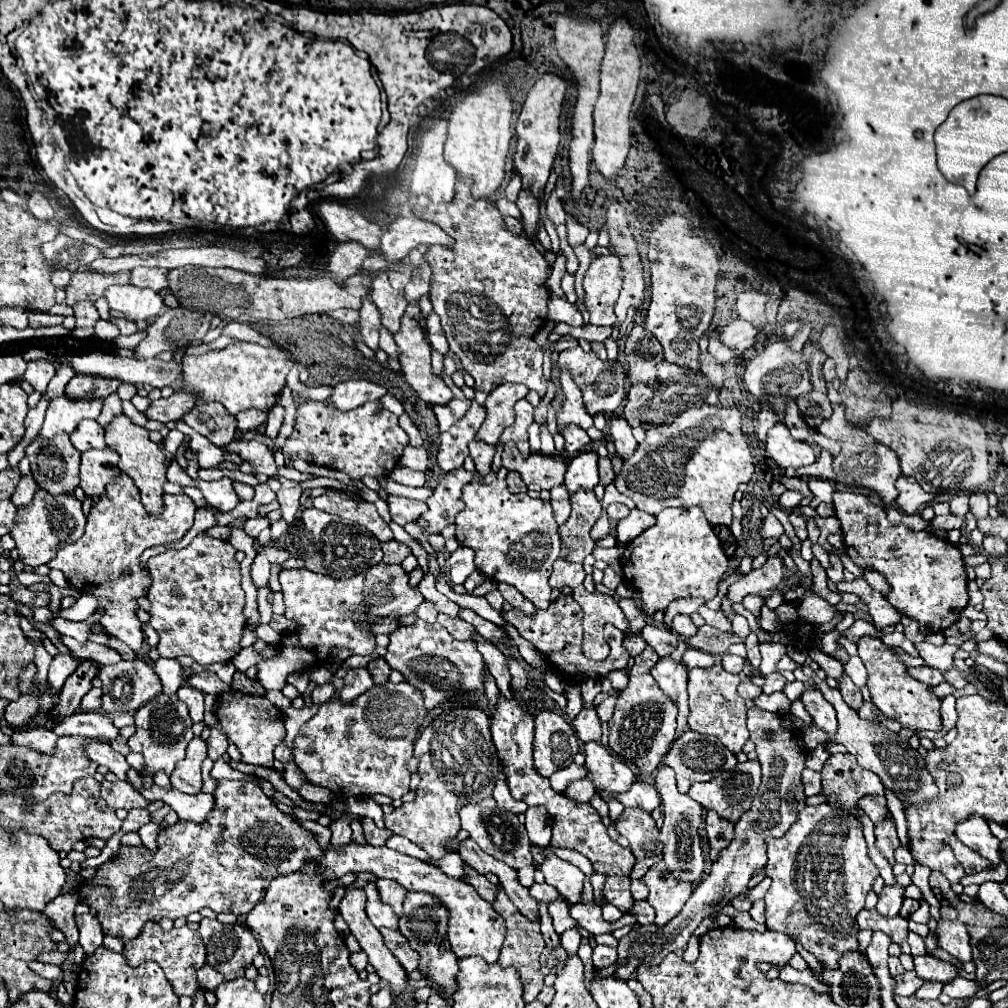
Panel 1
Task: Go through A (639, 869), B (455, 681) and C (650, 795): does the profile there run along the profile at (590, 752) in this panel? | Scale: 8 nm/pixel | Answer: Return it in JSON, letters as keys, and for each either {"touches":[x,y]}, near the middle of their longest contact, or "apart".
{"A":"apart","B":"apart","C":{"touches":[626,789]}}

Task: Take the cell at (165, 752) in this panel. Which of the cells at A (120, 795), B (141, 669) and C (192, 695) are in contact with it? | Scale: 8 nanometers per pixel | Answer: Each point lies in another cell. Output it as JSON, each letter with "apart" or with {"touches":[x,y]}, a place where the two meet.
{"A":"apart","B":{"touches":[148,701]},"C":{"touches":[186,706]}}

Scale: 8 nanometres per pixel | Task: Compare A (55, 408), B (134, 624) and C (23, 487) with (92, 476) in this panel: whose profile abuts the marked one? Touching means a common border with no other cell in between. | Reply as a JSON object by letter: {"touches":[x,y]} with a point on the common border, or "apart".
{"A":"apart","B":{"touches":[108,483]},"C":"apart"}

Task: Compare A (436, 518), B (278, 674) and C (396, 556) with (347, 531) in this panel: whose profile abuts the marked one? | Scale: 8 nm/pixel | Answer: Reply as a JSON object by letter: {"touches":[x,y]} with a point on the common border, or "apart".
{"A":"apart","B":{"touches":[341,578]},"C":{"touches":[382,552]}}

